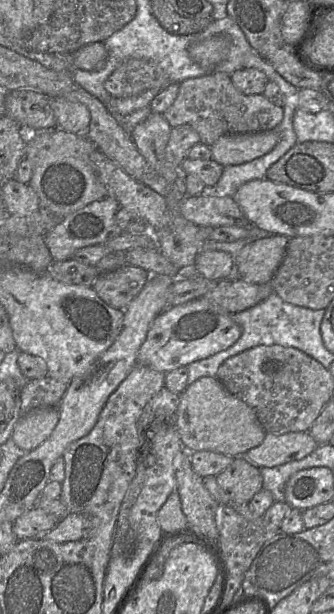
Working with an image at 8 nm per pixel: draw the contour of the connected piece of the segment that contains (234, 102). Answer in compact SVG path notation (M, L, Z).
M213 71L181 82L174 103L162 115L171 128L181 125L192 127L198 133L200 143L211 147L223 135L275 129L283 119L284 110L263 94L243 94L233 85L231 75Z

